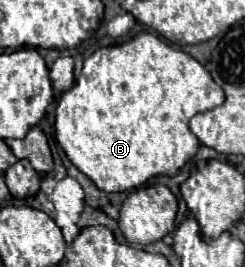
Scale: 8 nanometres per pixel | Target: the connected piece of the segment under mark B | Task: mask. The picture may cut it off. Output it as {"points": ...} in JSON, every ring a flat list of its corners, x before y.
{"points":[[142,31,142,33,138,33,134,39,130,39,130,41,126,41,126,43,118,43,118,45,110,45,110,47,102,47,102,49,94,51,94,53,84,61,82,75,78,77,78,81,74,83,74,87,68,89,68,91,62,95,62,99,60,99,58,107,56,107,56,113,58,113,58,115,56,115,56,123,54,123,54,127,56,127,56,139,58,139,60,147,64,149,66,157,68,157,86,177,90,177,98,189,102,189,102,191,106,191,106,193,112,193,112,191,128,191,128,189,134,189,134,187,144,185,148,179,152,179,152,177,156,177,156,175,170,175,170,177,176,175,178,169,182,169,184,163,186,163,186,161,198,151,198,147,200,147,198,137,188,129,188,121,190,121,194,115,202,113,202,111,210,111,210,109,222,105,222,101,224,101,222,89,214,83,214,79,210,77,210,73,208,73,194,57,190,57,188,53,184,53,184,51,180,51,180,49,170,47,170,45,168,45,166,41,162,41,158,35]]}

